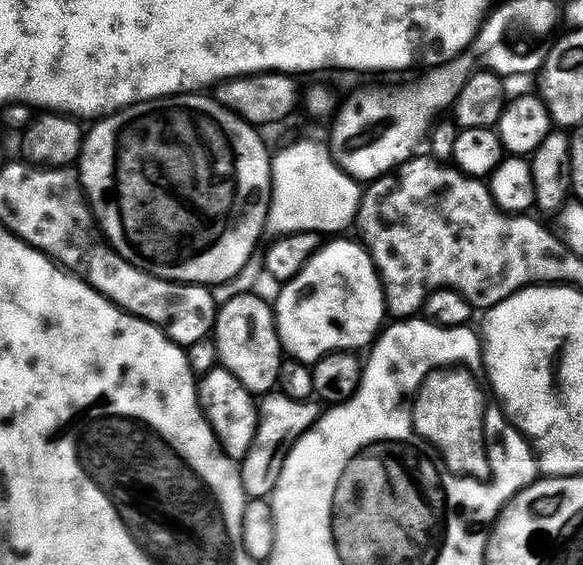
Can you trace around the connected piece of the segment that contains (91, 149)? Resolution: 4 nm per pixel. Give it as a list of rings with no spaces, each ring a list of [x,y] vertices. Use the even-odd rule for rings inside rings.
[[[180,95],[163,97],[160,101],[142,101],[140,105],[130,105],[120,113],[112,113],[111,116],[102,118],[92,125],[95,126],[86,134],[83,154],[79,156],[77,162],[79,184],[83,186],[83,191],[91,203],[91,212],[95,215],[102,236],[126,261],[166,281],[182,281],[185,285],[214,287],[226,281],[232,281],[256,256],[255,248],[258,247],[259,240],[264,240],[267,228],[267,212],[271,206],[271,166],[273,164],[272,150],[267,150],[267,145],[259,134],[262,132],[256,126],[240,119],[233,111],[220,105],[211,95]]]

